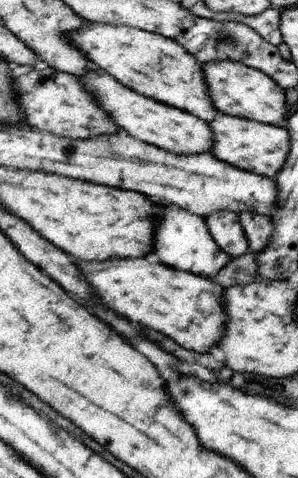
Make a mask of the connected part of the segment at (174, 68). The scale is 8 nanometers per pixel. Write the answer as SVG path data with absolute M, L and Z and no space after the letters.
M88 23L68 32L67 38L94 67L108 72L136 93L188 112L206 123L217 116L200 64L174 40L135 27L107 23Z

